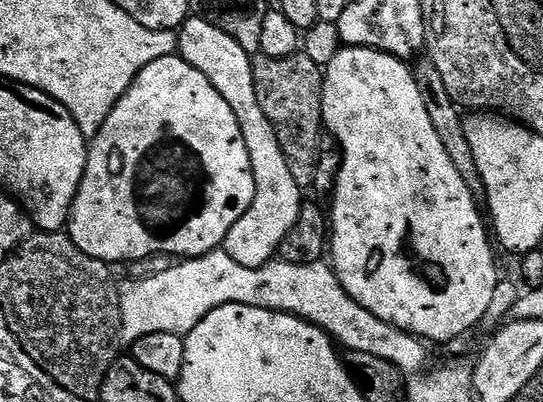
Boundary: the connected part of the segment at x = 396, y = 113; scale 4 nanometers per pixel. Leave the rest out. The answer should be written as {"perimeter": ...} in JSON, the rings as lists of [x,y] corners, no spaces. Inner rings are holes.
{"perimeter":[[[345,47],[330,61],[326,68],[324,85],[324,121],[329,132],[340,138],[344,146],[344,168],[334,179],[334,194],[330,206],[330,259],[334,264],[340,282],[368,311],[374,312],[380,319],[401,327],[425,341],[431,339],[452,339],[455,335],[464,335],[471,327],[485,322],[488,310],[496,297],[498,278],[496,279],[496,255],[492,252],[493,240],[490,238],[490,227],[480,216],[480,207],[476,204],[473,188],[458,173],[446,145],[442,145],[440,129],[436,125],[433,112],[428,112],[428,103],[412,76],[407,62],[388,55],[384,51],[375,51],[369,47]]]}

